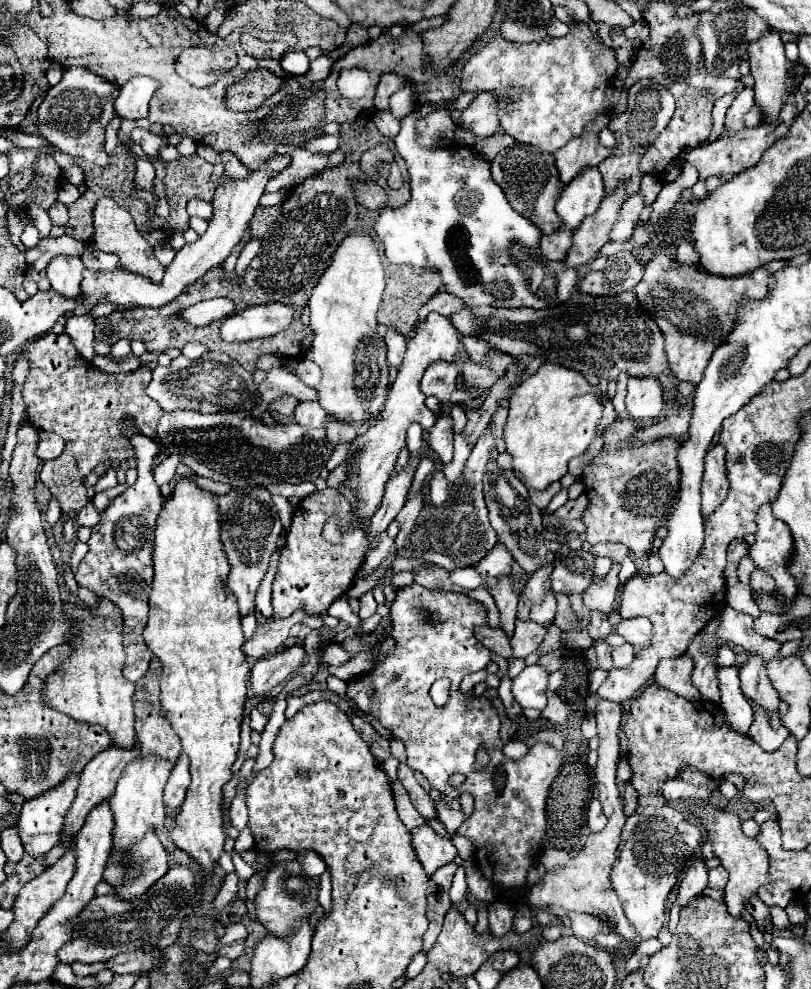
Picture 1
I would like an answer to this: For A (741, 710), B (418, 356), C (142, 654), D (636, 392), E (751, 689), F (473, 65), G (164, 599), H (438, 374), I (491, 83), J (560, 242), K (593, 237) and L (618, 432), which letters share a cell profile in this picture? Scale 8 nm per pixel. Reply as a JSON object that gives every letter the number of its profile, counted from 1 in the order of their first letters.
{"A":1,"B":2,"C":3,"D":4,"E":5,"F":6,"G":7,"H":8,"I":6,"J":9,"K":10,"L":11}

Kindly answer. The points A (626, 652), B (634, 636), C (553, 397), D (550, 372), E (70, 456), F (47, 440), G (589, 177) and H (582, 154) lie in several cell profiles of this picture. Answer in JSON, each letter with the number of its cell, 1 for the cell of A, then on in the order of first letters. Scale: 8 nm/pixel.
{"A":1,"B":2,"C":3,"D":3,"E":4,"F":5,"G":6,"H":7}

